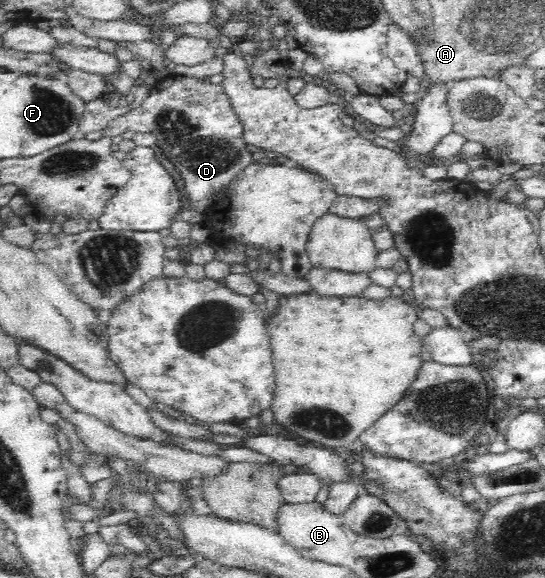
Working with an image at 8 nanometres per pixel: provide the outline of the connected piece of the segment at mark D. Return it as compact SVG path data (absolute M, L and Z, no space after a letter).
M182 75L162 77L152 85L144 102L127 114L112 120L102 130L112 138L126 131L149 133L174 164L184 180L184 192L193 201L206 200L220 193L228 183L249 164L254 163L252 152L244 140L244 128L236 115L230 97L221 83L212 83L208 77Z

